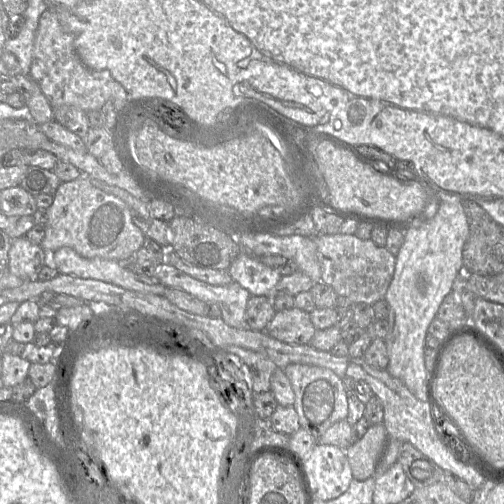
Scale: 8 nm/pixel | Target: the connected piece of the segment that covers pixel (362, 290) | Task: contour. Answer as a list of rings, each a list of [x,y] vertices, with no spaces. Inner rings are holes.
[[[317,234],[313,237],[318,251],[321,265],[321,280],[331,286],[339,296],[344,296],[354,304],[375,302],[384,299],[392,281],[395,270],[395,256],[386,247],[377,246],[372,239],[362,240],[355,234]]]

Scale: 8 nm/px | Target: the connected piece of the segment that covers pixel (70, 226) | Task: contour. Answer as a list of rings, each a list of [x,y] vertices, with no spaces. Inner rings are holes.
[[[81,174],[73,181],[61,183],[54,194],[54,202],[48,208],[45,237],[40,246],[53,252],[69,247],[84,258],[122,261],[139,250],[145,238],[134,224],[126,203],[104,192],[96,182]]]

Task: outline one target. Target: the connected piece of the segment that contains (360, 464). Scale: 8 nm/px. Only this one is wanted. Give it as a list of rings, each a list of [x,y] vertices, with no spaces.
[[[383,424],[373,425],[359,441],[344,449],[354,479],[366,480],[374,476],[388,439]]]

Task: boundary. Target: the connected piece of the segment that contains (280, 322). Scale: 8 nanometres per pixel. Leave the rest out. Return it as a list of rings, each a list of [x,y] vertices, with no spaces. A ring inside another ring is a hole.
[[[293,307],[276,311],[265,332],[282,342],[304,345],[309,344],[316,329],[308,312]]]

